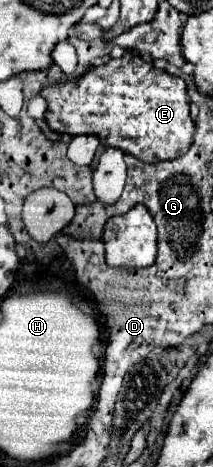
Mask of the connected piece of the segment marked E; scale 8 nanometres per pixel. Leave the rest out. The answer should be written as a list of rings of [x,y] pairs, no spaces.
[[[128,51],[120,59],[110,59],[106,65],[88,69],[82,77],[66,83],[54,83],[40,91],[46,99],[46,123],[56,133],[76,135],[96,135],[104,147],[116,147],[144,163],[170,161],[184,155],[192,145],[194,123],[190,119],[190,99],[186,93],[186,83],[180,77],[168,75],[146,63],[136,53]]]

